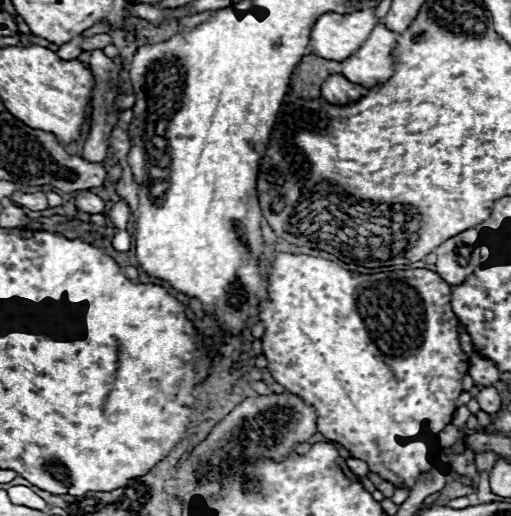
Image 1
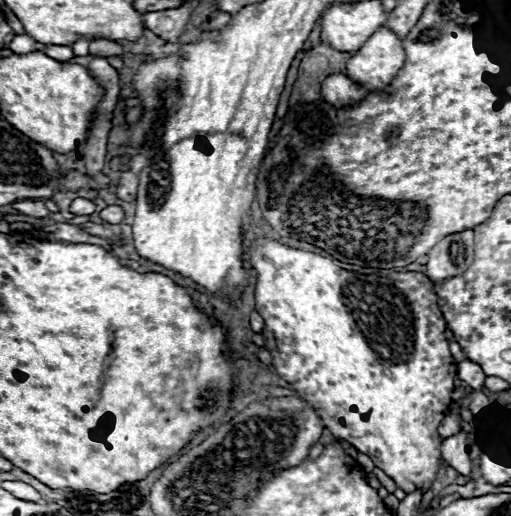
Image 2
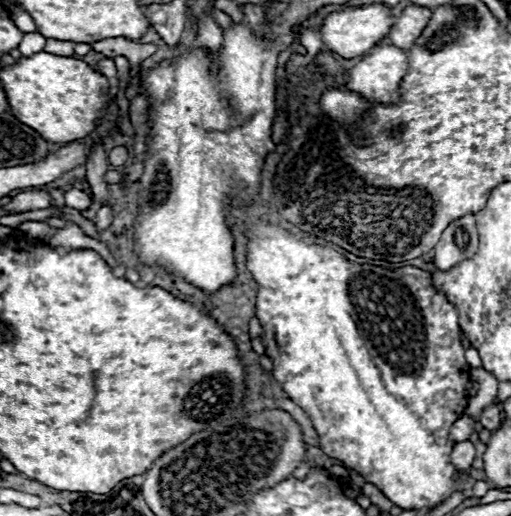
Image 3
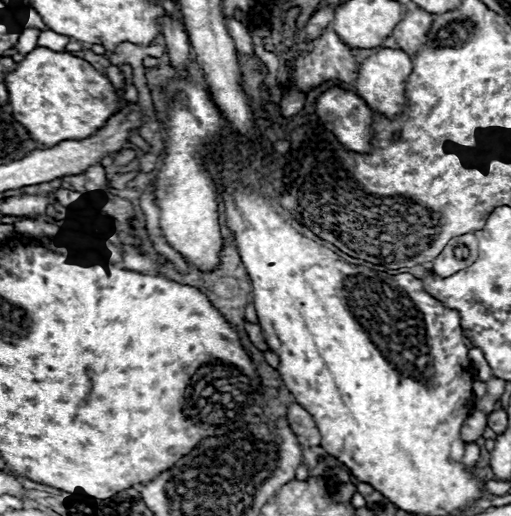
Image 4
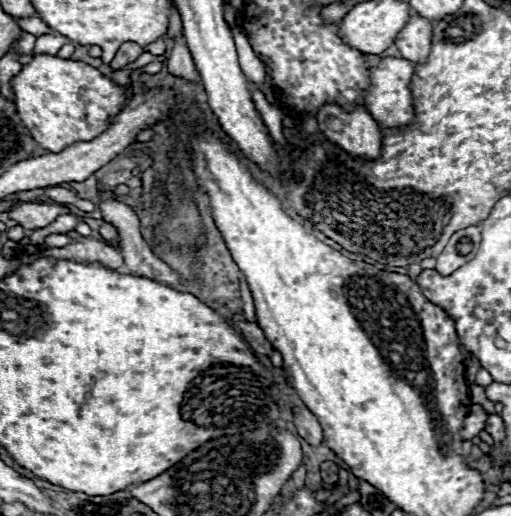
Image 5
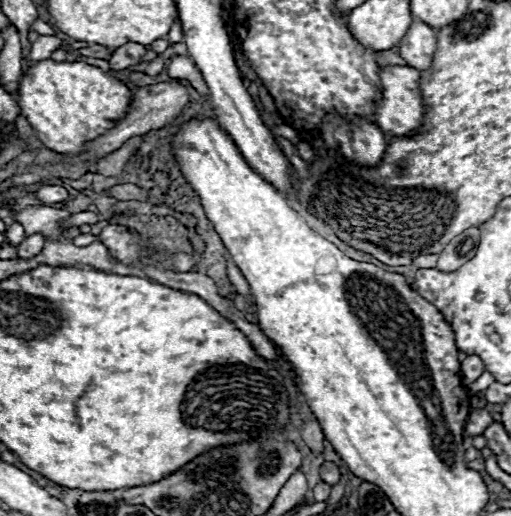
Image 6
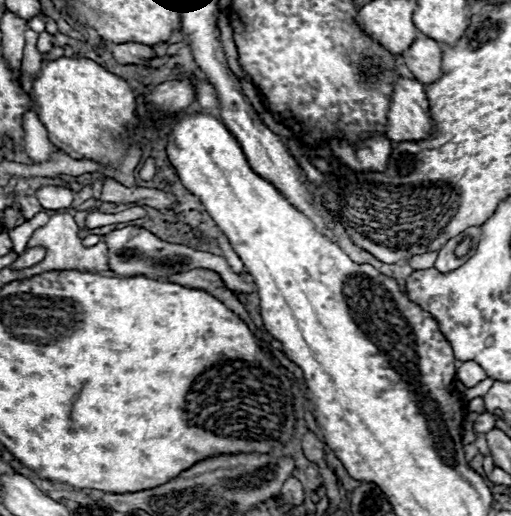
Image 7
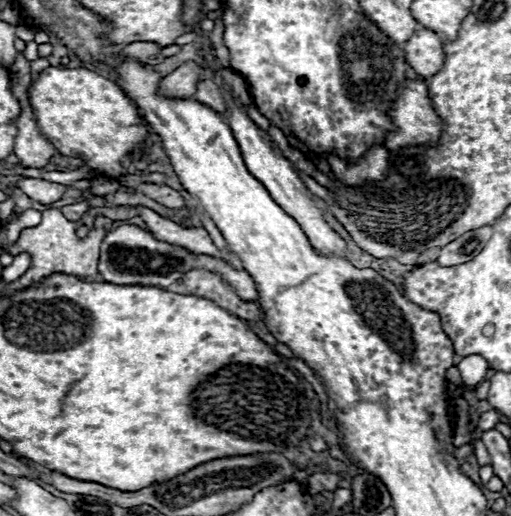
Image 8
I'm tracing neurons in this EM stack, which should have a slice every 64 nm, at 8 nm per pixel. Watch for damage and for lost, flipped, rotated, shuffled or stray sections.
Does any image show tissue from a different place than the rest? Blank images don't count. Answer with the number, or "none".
none

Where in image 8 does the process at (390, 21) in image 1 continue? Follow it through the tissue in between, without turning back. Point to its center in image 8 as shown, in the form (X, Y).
(425, 52)

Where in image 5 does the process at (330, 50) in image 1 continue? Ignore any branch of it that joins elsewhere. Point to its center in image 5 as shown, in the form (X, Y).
(371, 27)

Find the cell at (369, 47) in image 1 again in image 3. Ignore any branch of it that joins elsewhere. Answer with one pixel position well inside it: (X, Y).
(377, 78)

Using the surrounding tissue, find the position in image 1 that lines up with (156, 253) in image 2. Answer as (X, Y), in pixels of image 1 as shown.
(156, 259)

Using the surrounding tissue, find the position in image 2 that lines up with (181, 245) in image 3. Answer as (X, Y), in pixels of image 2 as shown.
(180, 237)

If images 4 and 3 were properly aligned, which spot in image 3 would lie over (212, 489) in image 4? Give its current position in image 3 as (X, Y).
(201, 481)

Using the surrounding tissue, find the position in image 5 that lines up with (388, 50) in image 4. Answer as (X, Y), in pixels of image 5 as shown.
(387, 53)

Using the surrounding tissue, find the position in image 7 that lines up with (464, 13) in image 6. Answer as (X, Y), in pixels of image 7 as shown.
(465, 26)

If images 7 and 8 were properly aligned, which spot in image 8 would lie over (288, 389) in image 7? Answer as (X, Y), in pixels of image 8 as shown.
(293, 387)

